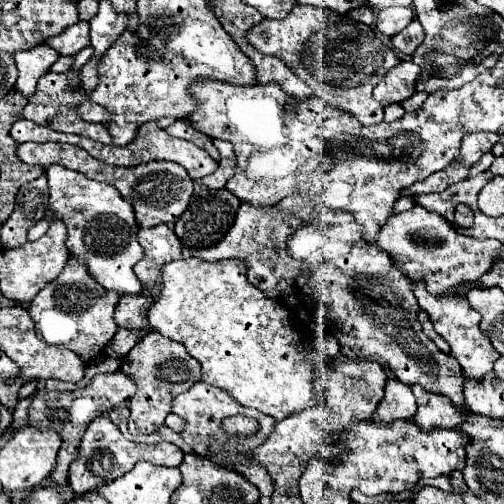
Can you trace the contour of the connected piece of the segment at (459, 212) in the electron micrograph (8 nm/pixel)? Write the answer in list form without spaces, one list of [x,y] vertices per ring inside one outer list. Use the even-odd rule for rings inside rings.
[[[455,208],[455,222],[461,228],[469,228],[473,224],[473,210],[469,210],[469,208]]]

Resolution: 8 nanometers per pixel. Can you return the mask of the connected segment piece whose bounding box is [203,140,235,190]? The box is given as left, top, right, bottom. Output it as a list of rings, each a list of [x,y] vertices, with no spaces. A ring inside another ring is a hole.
[[[213,140],[213,144],[221,154],[221,162],[213,174],[203,178],[203,184],[217,190],[217,188],[223,188],[225,182],[235,174],[235,152],[233,152],[233,144],[227,140]]]

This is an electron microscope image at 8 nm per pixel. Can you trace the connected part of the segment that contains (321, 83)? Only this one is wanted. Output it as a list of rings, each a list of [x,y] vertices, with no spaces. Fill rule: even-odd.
[[[297,4],[283,20],[265,18],[247,36],[259,52],[281,58],[327,104],[349,112],[365,126],[383,121],[384,107],[371,98],[371,92],[399,62],[399,56],[373,26],[347,20],[331,10]]]

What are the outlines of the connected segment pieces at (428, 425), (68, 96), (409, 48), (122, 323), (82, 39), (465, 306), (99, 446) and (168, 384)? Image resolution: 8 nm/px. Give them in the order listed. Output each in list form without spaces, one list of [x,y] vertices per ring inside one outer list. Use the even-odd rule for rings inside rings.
[[[413,386],[413,394],[417,398],[417,414],[413,422],[421,432],[455,428],[463,422],[463,414],[455,410],[447,396],[431,394],[421,386]]]
[[[65,72],[65,74],[45,74],[39,84],[37,84],[37,92],[29,98],[29,104],[23,108],[23,114],[21,118],[25,120],[33,120],[37,124],[43,124],[43,126],[49,126],[51,130],[57,130],[57,132],[75,132],[75,134],[81,134],[81,136],[89,136],[93,140],[99,140],[103,144],[111,144],[113,142],[113,136],[109,134],[109,130],[103,126],[103,124],[87,124],[83,122],[77,114],[75,114],[75,106],[79,104],[79,98],[83,94],[83,86],[79,88],[79,76],[77,72]]]
[[[419,20],[411,22],[405,30],[397,32],[393,38],[391,38],[391,44],[403,52],[403,54],[413,54],[417,50],[417,46],[423,42],[425,34],[423,34],[423,26],[419,24]]]
[[[135,296],[135,298],[123,298],[123,300],[119,300],[119,304],[115,308],[115,322],[117,322],[117,326],[119,328],[139,328],[141,326],[141,328],[151,330],[147,326],[147,310],[151,308],[151,302],[153,302],[151,296]]]
[[[79,20],[73,26],[67,26],[61,34],[45,40],[59,56],[75,56],[79,50],[89,46],[89,22]]]
[[[423,284],[415,286],[415,298],[419,302],[419,308],[425,310],[429,314],[429,320],[433,322],[435,330],[449,342],[451,346],[451,354],[461,366],[463,366],[463,374],[465,378],[473,378],[477,382],[481,382],[485,378],[487,372],[493,370],[495,360],[501,356],[487,334],[483,334],[481,326],[481,316],[477,314],[477,310],[473,310],[467,302],[465,296],[433,296],[425,290]]]
[[[99,416],[99,418],[95,418],[95,422],[91,422],[91,426],[83,434],[77,458],[69,466],[69,484],[71,484],[71,488],[77,496],[93,492],[99,486],[105,486],[105,484],[113,482],[115,478],[119,478],[121,474],[129,472],[139,460],[147,460],[147,462],[153,462],[153,464],[159,464],[159,466],[175,468],[175,466],[181,464],[183,454],[171,442],[159,442],[159,444],[129,442],[129,440],[123,438],[119,428],[109,418]]]
[[[149,332],[139,344],[131,348],[131,352],[123,358],[121,370],[131,374],[137,384],[135,398],[129,400],[129,432],[131,434],[151,434],[159,426],[163,426],[167,414],[171,412],[171,402],[177,394],[189,390],[193,384],[201,382],[201,364],[187,354],[185,346],[179,342],[171,342],[159,332]]]

